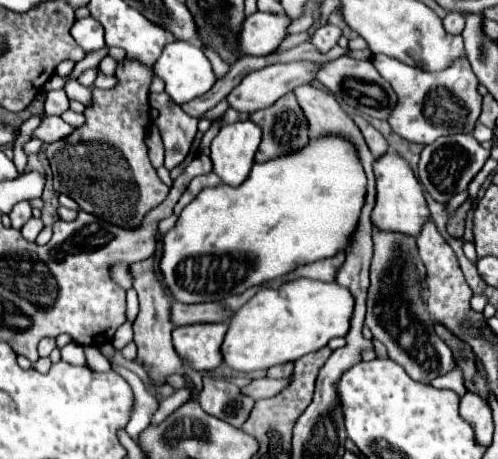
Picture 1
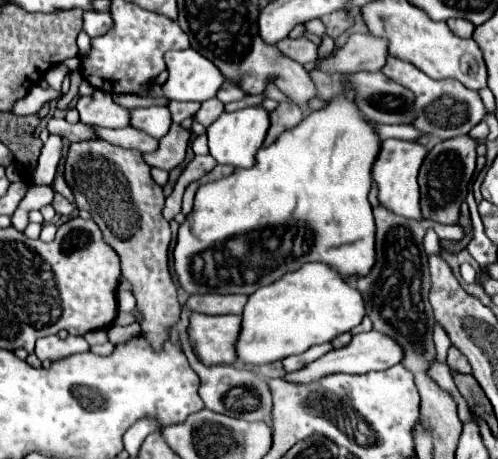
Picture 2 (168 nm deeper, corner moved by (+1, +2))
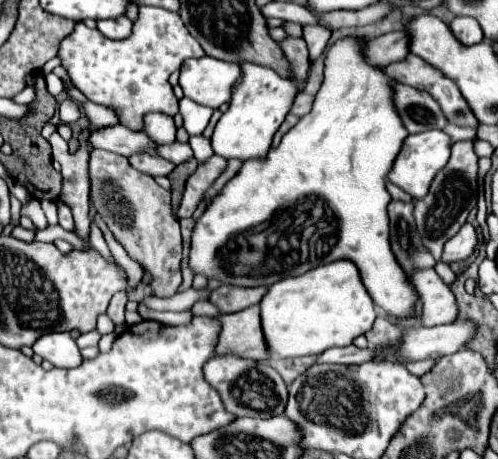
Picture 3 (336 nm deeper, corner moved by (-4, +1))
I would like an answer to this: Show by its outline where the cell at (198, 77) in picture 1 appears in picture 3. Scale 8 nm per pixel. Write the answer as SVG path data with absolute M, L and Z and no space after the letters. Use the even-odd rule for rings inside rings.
M203 56L203 58L191 58L183 62L179 84L185 96L191 98L193 102L209 108L219 108L231 100L231 88L239 80L239 76L241 76L241 68L235 62L221 62L217 58Z

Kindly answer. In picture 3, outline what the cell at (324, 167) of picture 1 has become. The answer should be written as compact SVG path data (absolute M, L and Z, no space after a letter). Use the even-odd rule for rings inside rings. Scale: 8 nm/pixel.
M345 36L337 40L333 46L327 48L325 54L325 70L323 70L323 84L321 90L315 96L313 110L303 116L281 140L277 148L271 148L265 158L253 158L245 160L243 168L239 174L221 190L221 194L209 204L205 214L197 220L195 230L193 230L193 240L191 240L191 260L189 266L195 274L205 274L207 278L217 278L223 284L235 284L235 286L271 286L277 280L285 276L299 276L305 274L307 270L313 270L321 264L329 264L333 260L349 258L357 264L361 272L361 280L373 298L373 302L393 320L393 318L407 318L407 314L413 314L413 302L417 302L417 294L409 284L409 276L405 276L405 270L397 266L391 246L389 246L389 218L387 218L387 204L391 202L391 196L385 188L385 180L389 170L393 168L393 162L401 150L401 142L409 136L405 134L405 128L401 126L401 118L397 118L397 110L393 110L393 78L385 74L385 70L377 70L377 66L369 66L365 58L361 58L361 38L357 36Z

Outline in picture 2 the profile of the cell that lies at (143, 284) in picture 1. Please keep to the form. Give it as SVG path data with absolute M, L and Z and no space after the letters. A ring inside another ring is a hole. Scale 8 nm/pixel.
M80 141L68 147L68 155L64 161L64 179L74 193L74 201L78 209L84 209L92 215L98 227L104 233L104 239L118 251L122 261L122 275L132 285L132 293L136 297L136 307L142 315L140 327L142 337L150 341L152 349L160 351L168 341L168 335L180 323L180 303L176 299L176 285L172 283L168 271L168 245L170 245L170 225L162 219L160 211L164 207L162 187L152 179L150 165L144 161L142 153L136 149L124 149L112 145L108 141Z

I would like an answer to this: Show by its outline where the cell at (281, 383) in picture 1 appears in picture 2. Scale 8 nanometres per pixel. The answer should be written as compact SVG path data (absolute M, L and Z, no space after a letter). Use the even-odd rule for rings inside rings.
M368 331L368 333L360 333L360 335L354 335L352 341L342 347L342 349L332 349L328 351L324 357L318 357L316 361L312 361L310 365L306 365L304 369L298 369L298 371L292 371L292 373L286 373L282 379L288 381L288 383L304 383L308 385L310 381L316 381L316 379L322 379L322 377L328 377L332 373L368 373L368 371L384 371L396 363L402 361L402 349L396 341L392 341L390 337L382 335L382 333L376 333L376 331Z

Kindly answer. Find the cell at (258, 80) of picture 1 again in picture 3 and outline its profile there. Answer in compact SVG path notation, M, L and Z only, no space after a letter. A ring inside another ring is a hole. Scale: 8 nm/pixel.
M405 30L399 32L389 32L383 36L377 36L365 44L365 56L371 64L383 68L391 62L399 62L405 58L409 50L409 34Z

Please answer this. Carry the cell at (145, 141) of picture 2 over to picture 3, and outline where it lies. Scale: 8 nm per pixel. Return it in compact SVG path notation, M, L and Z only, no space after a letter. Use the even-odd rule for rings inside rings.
M173 142L173 144L165 144L165 146L157 146L159 156L163 156L165 160L173 162L175 166L179 166L181 162L187 162L189 158L193 158L193 150L189 144L181 144L181 142Z

